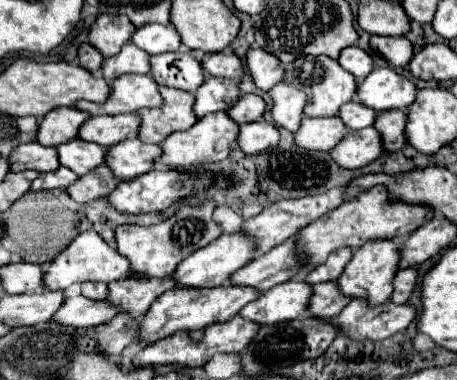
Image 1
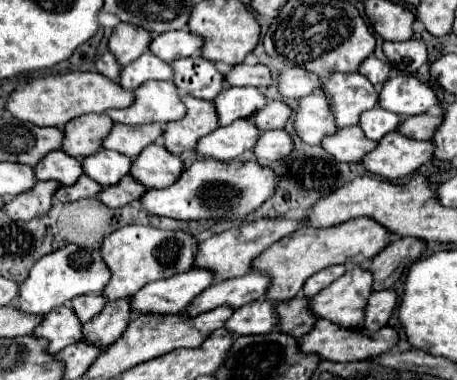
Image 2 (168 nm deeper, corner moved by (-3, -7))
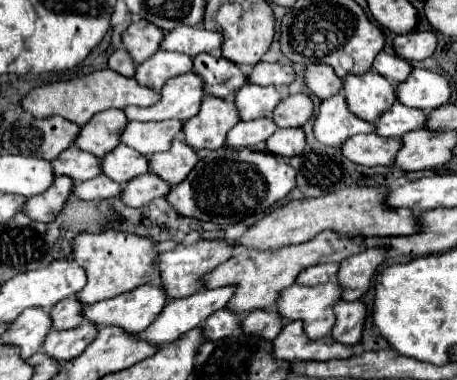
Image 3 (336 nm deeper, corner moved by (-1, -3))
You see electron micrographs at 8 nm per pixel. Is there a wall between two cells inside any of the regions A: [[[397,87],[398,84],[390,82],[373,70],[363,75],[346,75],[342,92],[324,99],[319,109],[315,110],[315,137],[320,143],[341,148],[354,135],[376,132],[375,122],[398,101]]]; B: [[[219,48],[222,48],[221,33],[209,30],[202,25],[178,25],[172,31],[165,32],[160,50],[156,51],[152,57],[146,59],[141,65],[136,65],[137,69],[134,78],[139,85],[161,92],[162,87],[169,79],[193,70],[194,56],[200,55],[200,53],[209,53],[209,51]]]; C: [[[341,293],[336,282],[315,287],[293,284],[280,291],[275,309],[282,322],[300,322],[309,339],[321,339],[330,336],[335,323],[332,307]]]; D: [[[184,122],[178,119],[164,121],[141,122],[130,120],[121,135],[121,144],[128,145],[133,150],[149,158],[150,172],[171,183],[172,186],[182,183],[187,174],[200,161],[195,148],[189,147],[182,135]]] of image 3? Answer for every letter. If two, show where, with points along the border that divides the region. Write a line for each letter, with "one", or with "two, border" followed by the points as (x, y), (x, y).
A: two, border (343, 91), (348, 108), (358, 117), (374, 122)
B: two, border (160, 49), (163, 48), (188, 54), (192, 58)
C: one
D: two, border (181, 135), (178, 135), (166, 150), (154, 152), (149, 158)

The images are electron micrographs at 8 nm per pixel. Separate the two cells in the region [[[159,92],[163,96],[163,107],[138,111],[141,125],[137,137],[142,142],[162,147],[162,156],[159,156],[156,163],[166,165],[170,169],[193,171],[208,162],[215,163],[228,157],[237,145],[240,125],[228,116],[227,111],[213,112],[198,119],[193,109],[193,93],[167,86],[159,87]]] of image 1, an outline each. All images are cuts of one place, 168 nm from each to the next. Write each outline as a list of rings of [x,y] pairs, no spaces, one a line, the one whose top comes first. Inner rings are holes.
[[[167,86],[159,87],[159,92],[163,96],[163,107],[138,111],[141,125],[137,135],[142,142],[157,145],[164,143],[173,132],[192,128],[199,120],[193,109],[193,93]]]
[[[218,111],[207,116],[203,116],[196,122],[195,126],[184,131],[173,132],[161,144],[162,156],[156,163],[166,165],[170,169],[181,171],[193,171],[202,167],[204,164],[215,163],[227,158],[233,147],[237,145],[240,132],[240,125],[237,124],[227,111]]]

